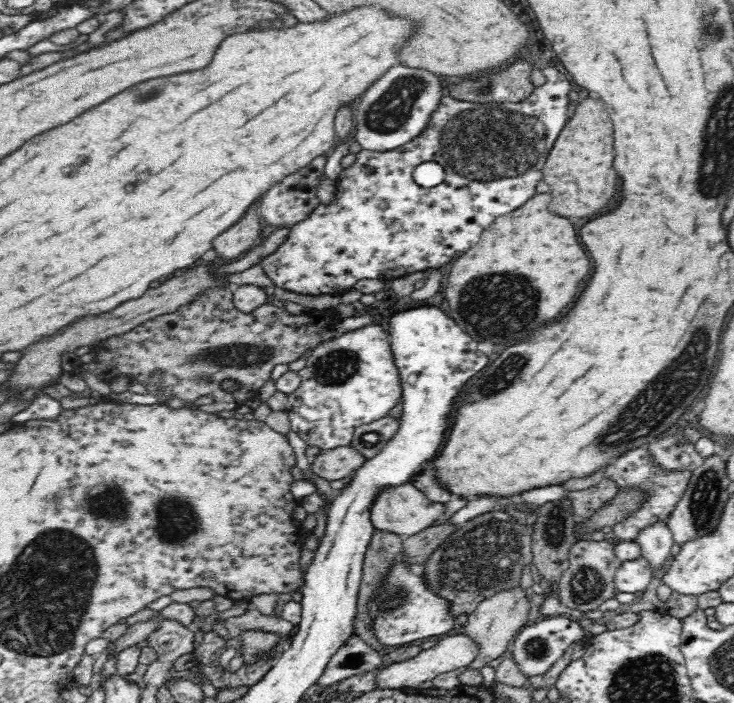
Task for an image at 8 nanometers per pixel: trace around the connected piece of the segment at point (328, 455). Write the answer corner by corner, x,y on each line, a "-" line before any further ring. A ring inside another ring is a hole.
351,444
322,451
313,462
313,472
331,482
342,480
358,470
367,458

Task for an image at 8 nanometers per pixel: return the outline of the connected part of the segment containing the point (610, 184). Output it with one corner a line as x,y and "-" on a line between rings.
590,96
582,98
576,104
572,116
567,118
543,164
543,180
552,190
550,210
560,216
566,218
592,216
596,210
606,208
614,198
618,176
612,170
614,158
612,124
600,124
600,116
604,120
602,100

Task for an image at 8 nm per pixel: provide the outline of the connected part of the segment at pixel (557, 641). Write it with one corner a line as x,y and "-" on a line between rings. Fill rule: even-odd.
541,617
535,622
528,623
521,631
516,634
513,642
510,644
512,657
516,659
522,673
529,677
530,674
542,674
546,672
568,648
571,642
582,636
582,629
578,620
568,617

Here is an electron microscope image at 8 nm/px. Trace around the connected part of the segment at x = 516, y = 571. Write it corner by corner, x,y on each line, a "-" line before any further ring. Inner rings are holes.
490,510
458,525
458,530
425,561
424,577
436,595
450,601
454,616
461,612
470,614
481,600
520,583
522,568
533,560
533,551
530,548
532,533
533,527
524,527
510,519
502,510

